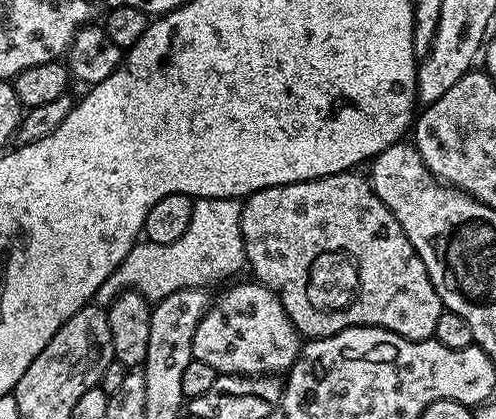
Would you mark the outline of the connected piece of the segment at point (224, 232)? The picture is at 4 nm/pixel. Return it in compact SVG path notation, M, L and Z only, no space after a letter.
M202 197L193 200L190 227L186 235L174 243L154 243L144 239L118 263L118 267L98 287L95 300L110 303L120 293L140 293L150 302L166 299L174 291L208 289L219 281L227 282L241 268L245 268L244 240L240 222L241 202L235 197Z

